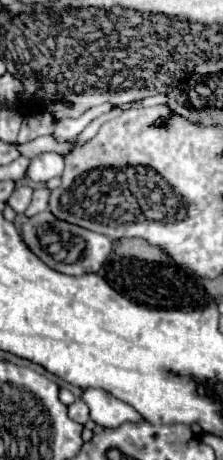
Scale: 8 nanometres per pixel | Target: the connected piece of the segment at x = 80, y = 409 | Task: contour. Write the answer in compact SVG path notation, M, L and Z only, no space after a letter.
M75 400L71 406L69 406L69 418L79 422L79 424L85 424L89 420L89 408L83 400Z

